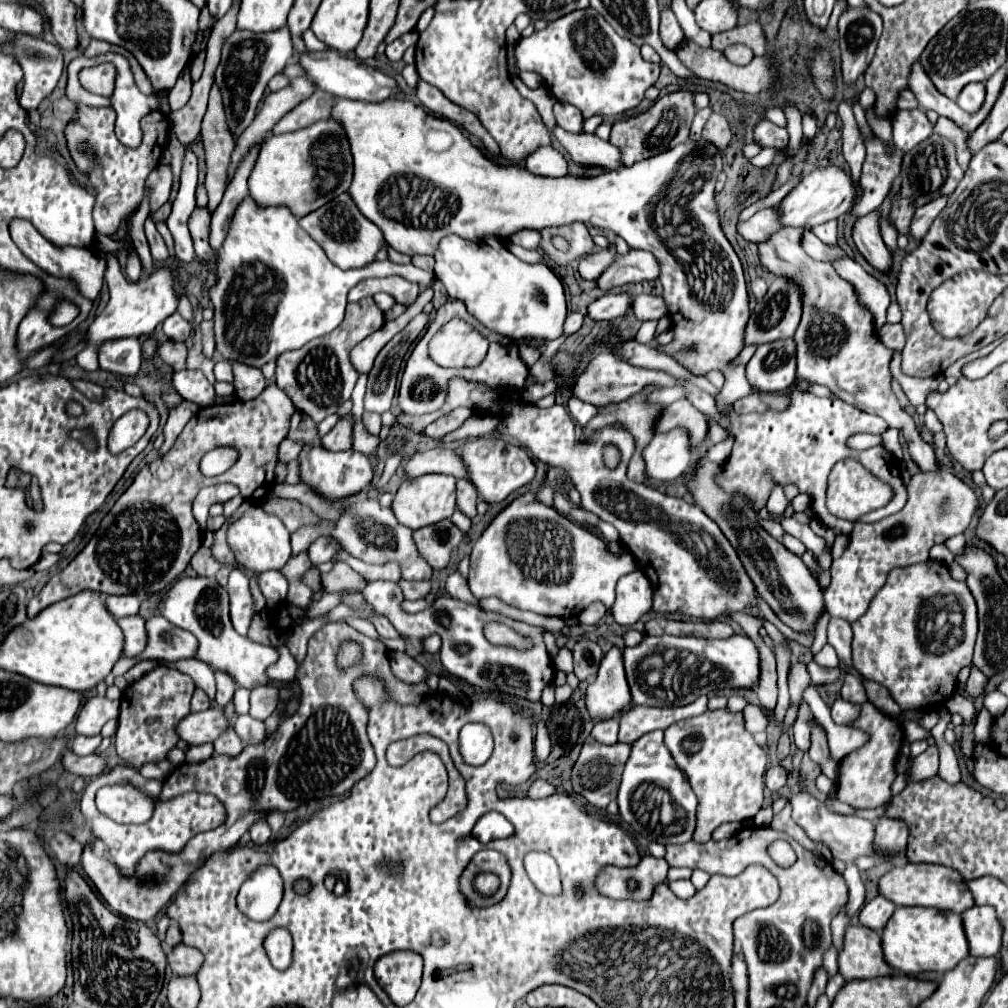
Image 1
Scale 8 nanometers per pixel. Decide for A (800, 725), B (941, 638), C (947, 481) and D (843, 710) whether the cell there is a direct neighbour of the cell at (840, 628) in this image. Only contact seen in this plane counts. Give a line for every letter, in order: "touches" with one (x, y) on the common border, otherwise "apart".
A: apart
B: touches (851, 646)
C: touches (841, 618)
D: apart

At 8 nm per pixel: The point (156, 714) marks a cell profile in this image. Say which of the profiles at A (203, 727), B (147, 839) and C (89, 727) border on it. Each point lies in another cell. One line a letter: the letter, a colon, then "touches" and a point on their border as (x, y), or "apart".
A: touches (178, 725)
B: touches (130, 766)
C: touches (119, 708)

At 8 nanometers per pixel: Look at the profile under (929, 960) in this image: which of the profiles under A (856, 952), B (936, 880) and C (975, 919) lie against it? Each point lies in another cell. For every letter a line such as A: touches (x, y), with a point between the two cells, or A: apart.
A: touches (883, 955)
B: touches (929, 906)
C: touches (965, 933)

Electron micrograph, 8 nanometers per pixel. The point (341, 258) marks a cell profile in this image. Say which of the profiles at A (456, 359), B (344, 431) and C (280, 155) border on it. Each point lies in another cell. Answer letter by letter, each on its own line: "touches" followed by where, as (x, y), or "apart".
A: apart
B: apart
C: touches (323, 204)

